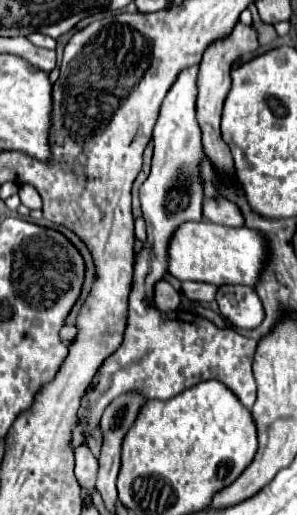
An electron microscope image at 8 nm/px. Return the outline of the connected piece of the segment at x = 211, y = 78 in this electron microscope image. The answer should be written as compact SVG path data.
M238 22L234 26L234 30L212 42L206 52L204 52L204 58L200 62L200 76L198 76L198 100L196 100L196 116L198 116L198 124L202 128L202 144L204 144L204 154L208 154L210 162L226 174L230 174L230 170L234 170L234 162L232 162L232 154L230 154L230 148L228 144L222 140L220 136L220 114L222 114L222 104L224 104L224 98L230 90L230 68L232 64L242 56L242 54L252 54L258 50L258 30L254 26L244 26L242 22Z

